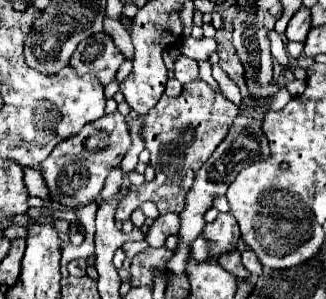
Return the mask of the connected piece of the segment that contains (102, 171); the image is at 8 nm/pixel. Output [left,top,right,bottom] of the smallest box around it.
[38,112,130,208]

